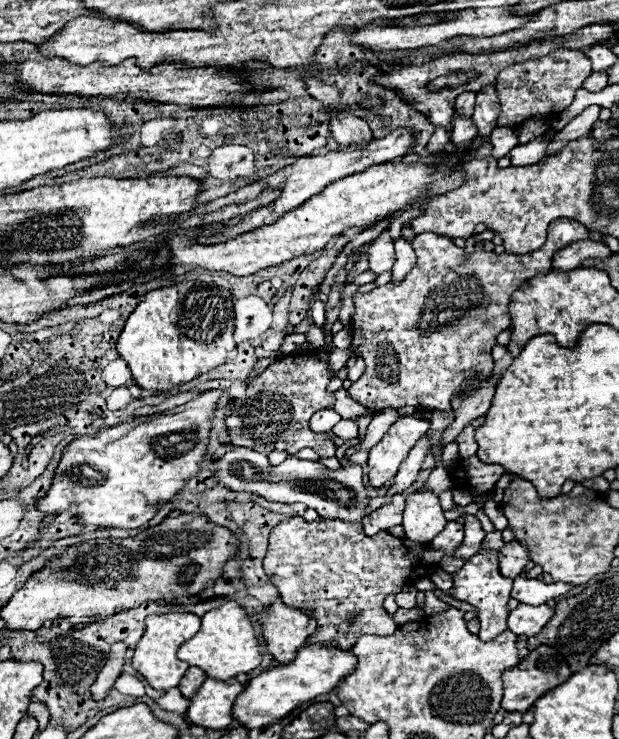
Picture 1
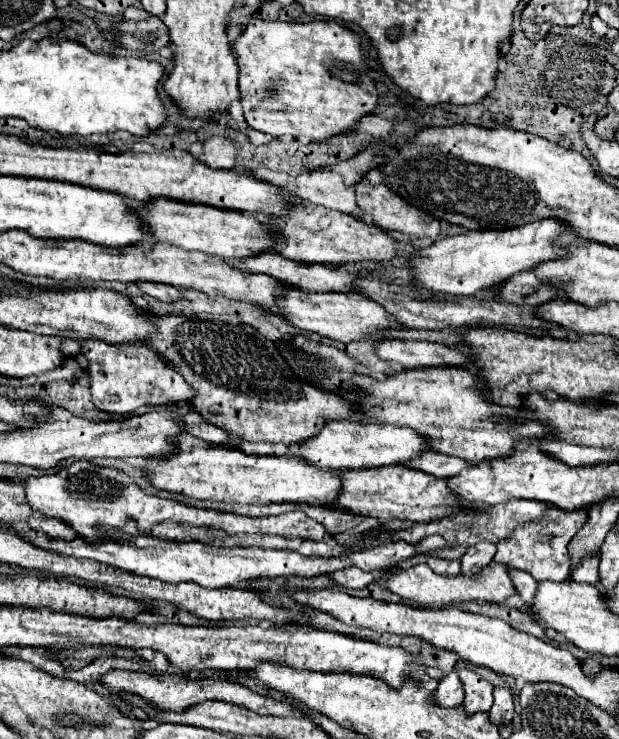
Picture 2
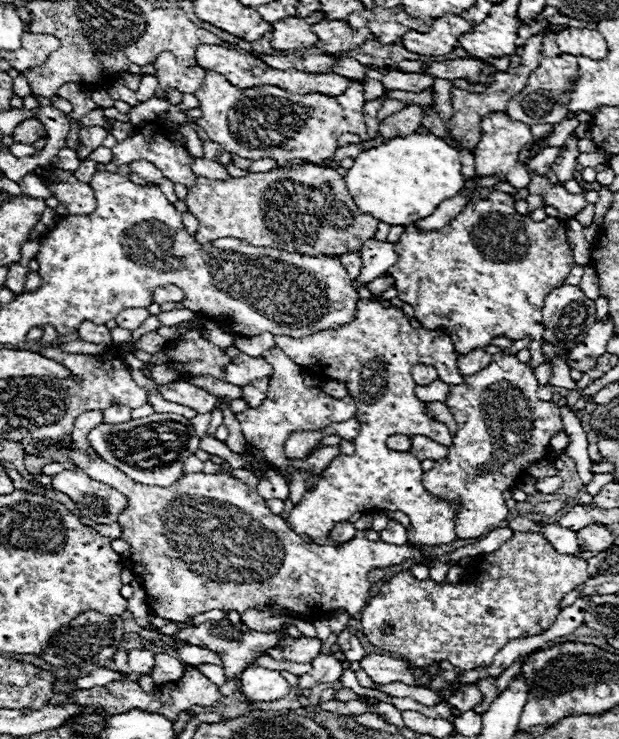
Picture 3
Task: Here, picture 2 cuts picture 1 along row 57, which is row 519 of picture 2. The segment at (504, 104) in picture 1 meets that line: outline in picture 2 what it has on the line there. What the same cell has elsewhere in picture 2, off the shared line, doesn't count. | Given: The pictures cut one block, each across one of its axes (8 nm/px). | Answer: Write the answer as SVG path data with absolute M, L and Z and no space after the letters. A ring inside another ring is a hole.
M550 510L548 516L540 524L538 522L530 522L530 524L518 526L508 540L500 540L496 556L494 556L494 562L512 564L518 570L526 570L538 582L540 580L562 582L562 580L568 578L568 572L570 572L568 542L584 526L586 518L588 518L588 514L584 510L574 510L574 512Z

